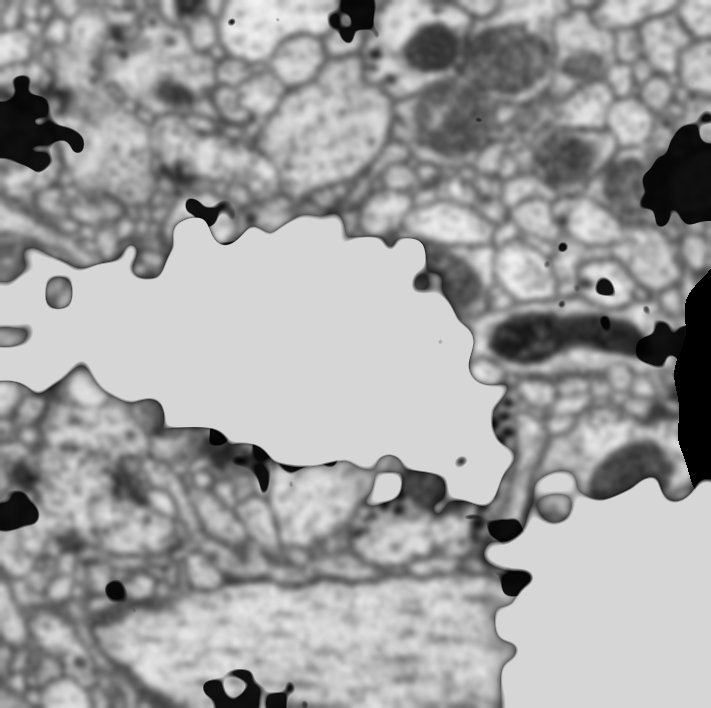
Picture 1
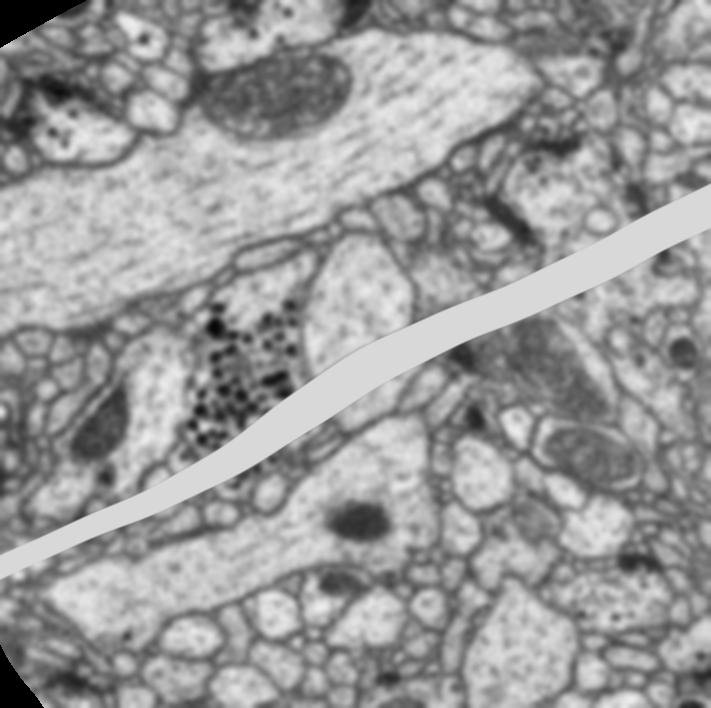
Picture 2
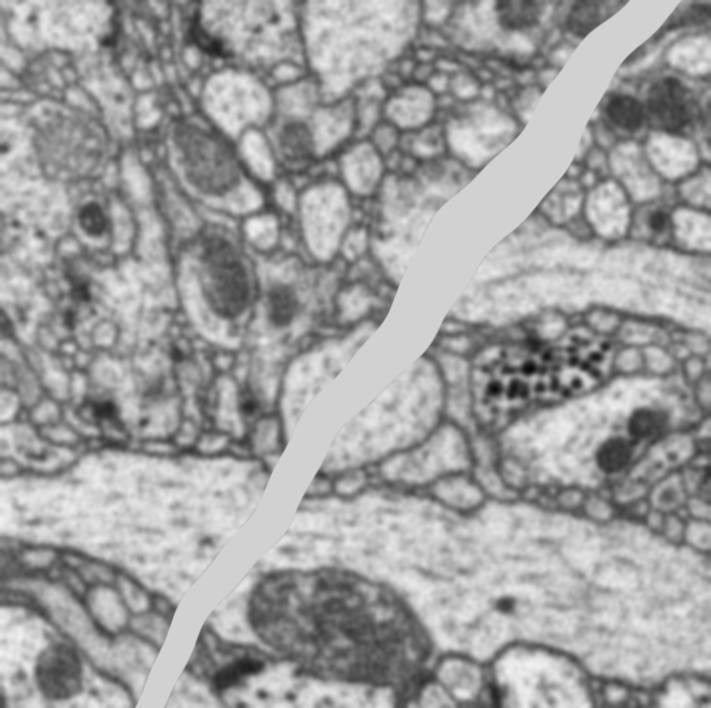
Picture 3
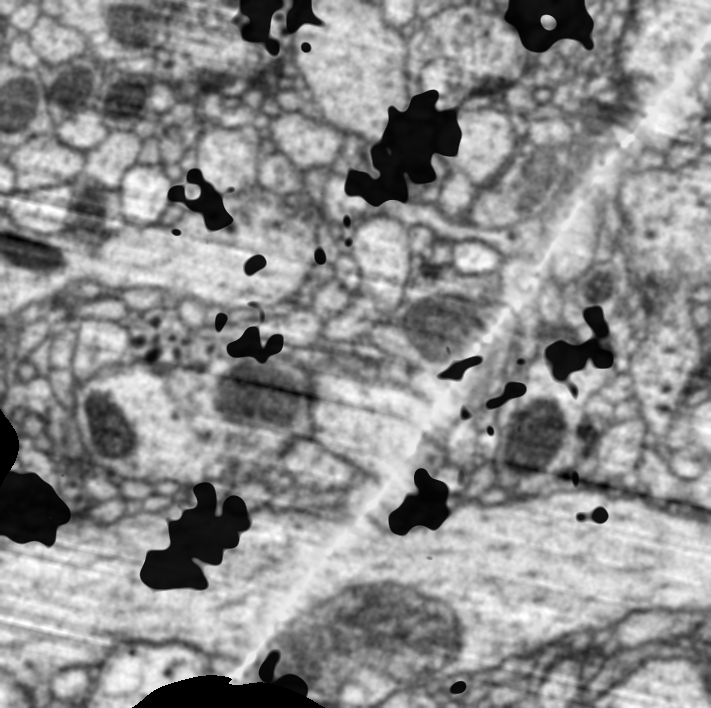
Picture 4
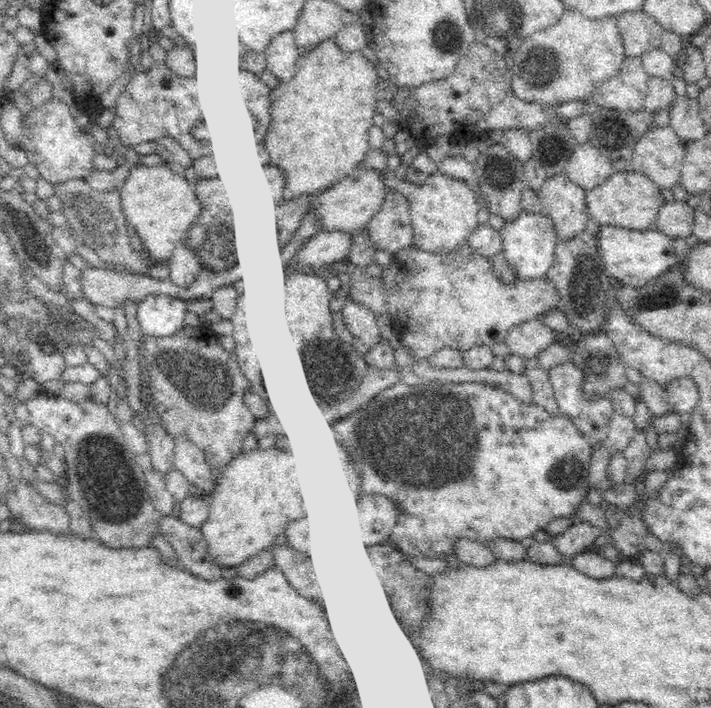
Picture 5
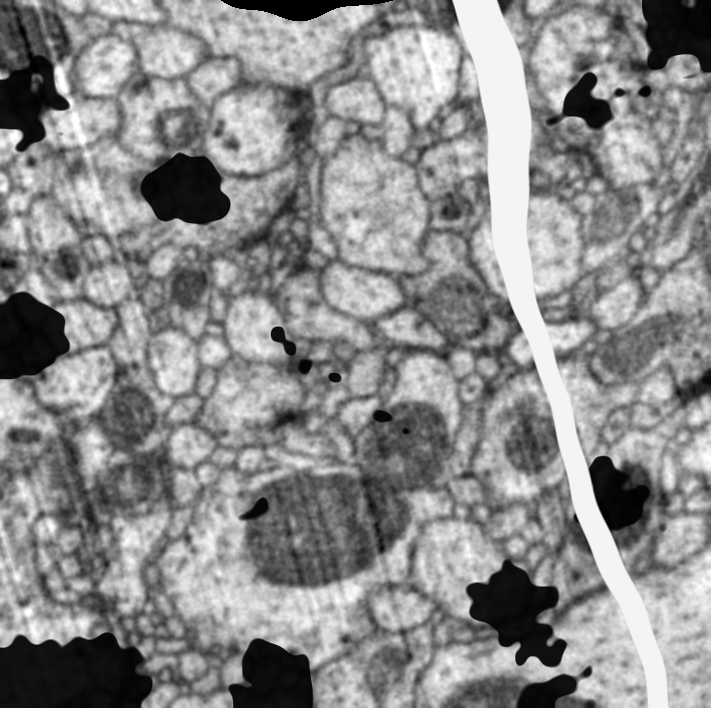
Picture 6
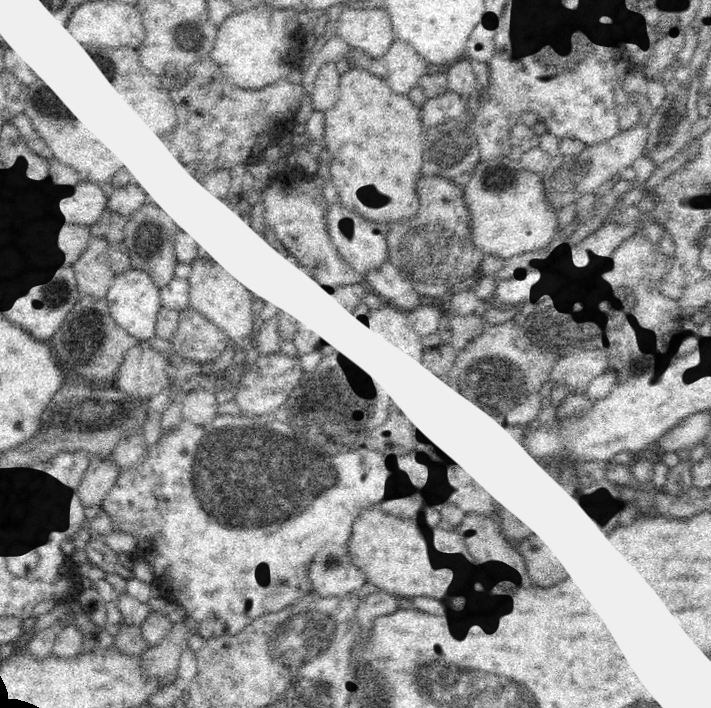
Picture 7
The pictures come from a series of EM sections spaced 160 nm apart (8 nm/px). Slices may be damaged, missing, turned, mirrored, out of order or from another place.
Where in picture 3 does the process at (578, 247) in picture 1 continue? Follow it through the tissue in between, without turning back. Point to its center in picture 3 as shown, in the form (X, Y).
(651, 221)

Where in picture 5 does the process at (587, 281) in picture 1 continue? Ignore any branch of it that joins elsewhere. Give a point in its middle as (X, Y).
(634, 256)

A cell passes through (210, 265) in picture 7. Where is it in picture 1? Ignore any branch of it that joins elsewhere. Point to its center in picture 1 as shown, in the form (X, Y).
(449, 224)

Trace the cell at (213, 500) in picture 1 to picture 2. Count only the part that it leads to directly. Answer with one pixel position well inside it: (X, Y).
(402, 219)

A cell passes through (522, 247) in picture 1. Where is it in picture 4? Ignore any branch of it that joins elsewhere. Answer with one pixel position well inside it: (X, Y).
(145, 191)

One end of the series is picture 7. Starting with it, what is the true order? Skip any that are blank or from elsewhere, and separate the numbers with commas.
7, 6, 5, 4, 3, 2, 1

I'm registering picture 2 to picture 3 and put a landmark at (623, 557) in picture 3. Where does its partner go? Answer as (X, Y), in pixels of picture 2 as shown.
(60, 282)

